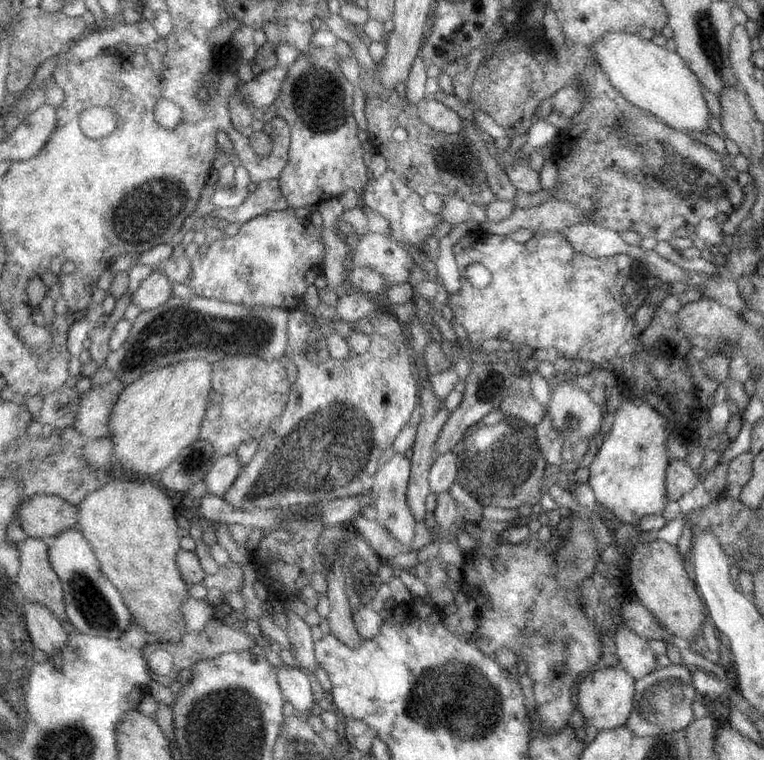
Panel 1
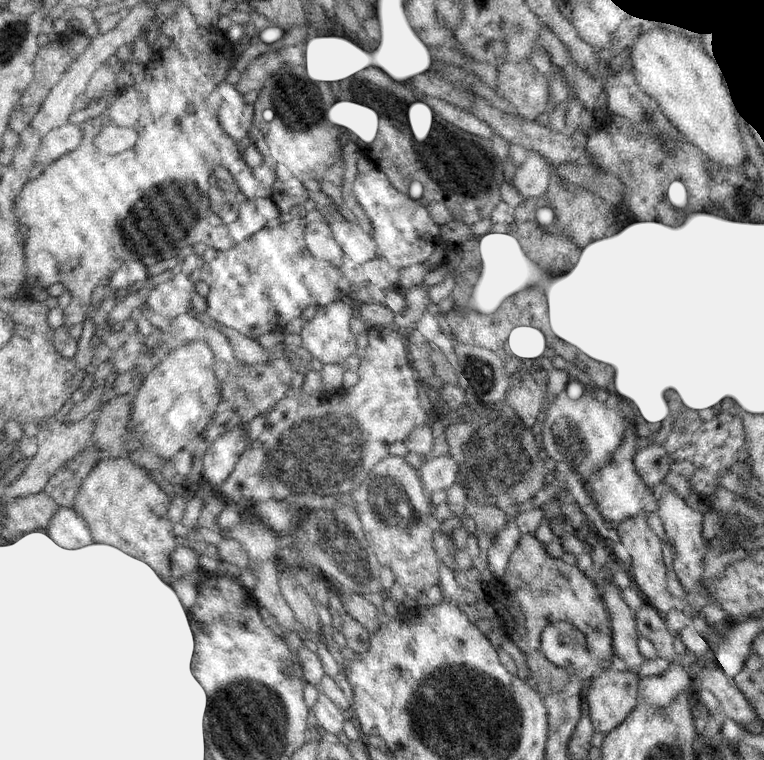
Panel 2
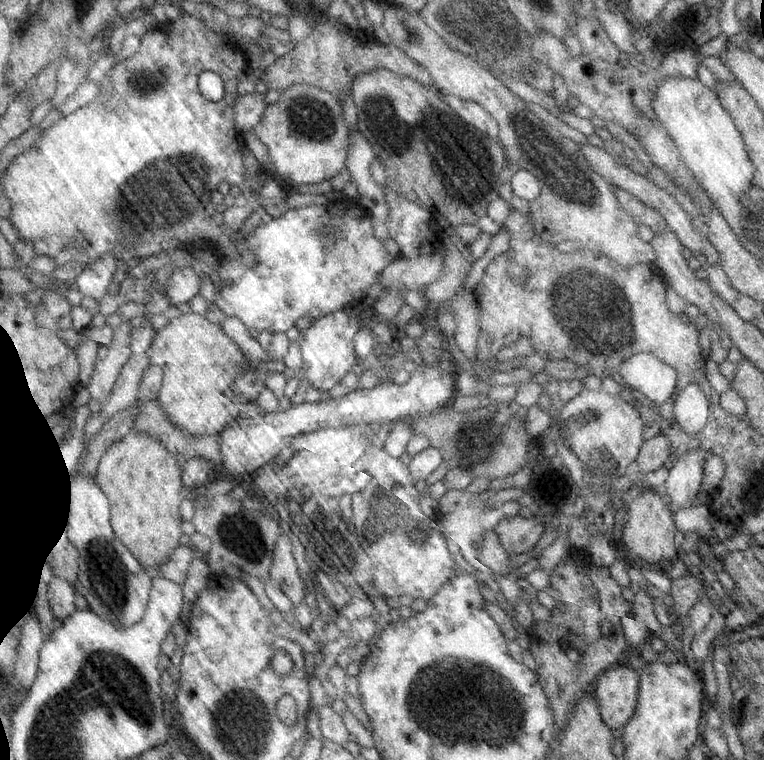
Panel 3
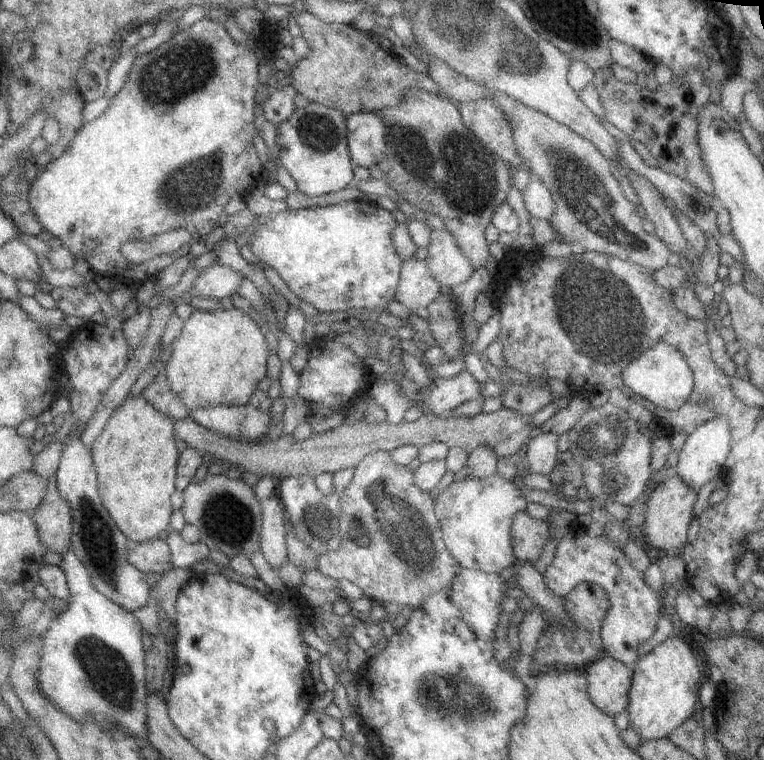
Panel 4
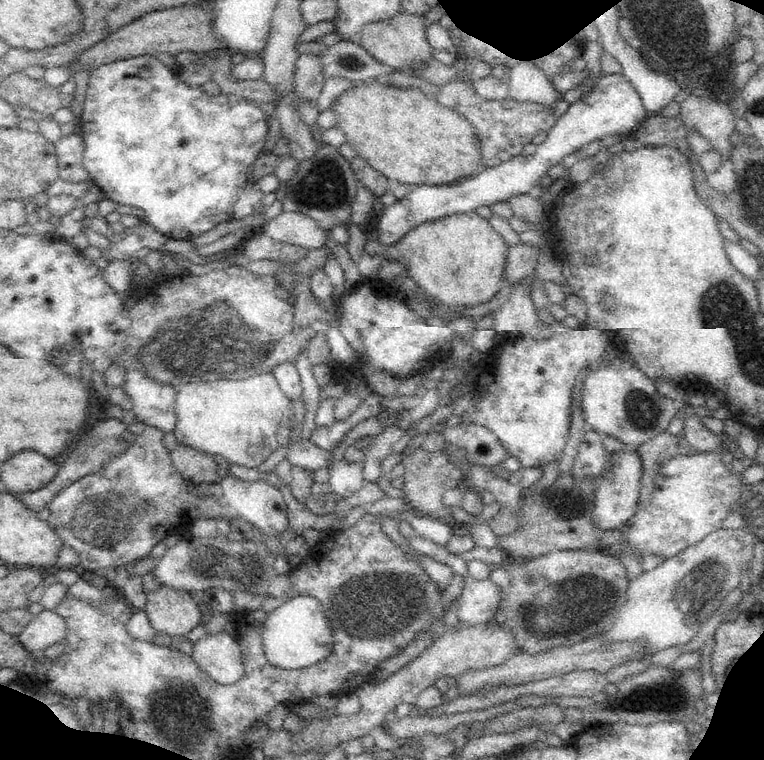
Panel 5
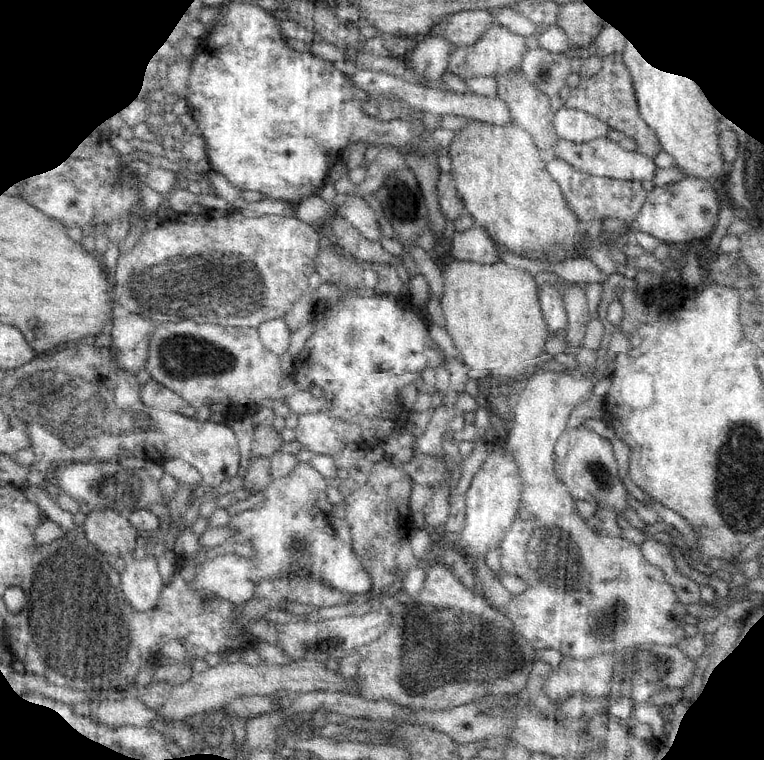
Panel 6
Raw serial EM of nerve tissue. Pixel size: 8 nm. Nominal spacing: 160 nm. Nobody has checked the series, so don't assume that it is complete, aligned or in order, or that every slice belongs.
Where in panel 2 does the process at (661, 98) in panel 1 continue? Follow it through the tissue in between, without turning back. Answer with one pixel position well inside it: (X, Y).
(689, 86)

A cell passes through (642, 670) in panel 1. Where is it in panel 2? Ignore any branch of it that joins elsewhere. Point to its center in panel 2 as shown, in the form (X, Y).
(623, 630)

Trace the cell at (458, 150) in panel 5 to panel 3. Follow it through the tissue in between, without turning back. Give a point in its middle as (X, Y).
(143, 483)

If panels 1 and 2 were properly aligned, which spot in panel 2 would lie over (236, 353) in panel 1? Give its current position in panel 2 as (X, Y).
(232, 367)

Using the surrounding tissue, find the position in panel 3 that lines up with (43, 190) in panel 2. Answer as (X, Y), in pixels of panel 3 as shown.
(14, 172)

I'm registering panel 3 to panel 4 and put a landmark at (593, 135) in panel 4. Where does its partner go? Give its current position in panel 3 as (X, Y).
(583, 130)

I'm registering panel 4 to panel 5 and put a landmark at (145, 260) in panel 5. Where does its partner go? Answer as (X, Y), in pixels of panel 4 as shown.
(359, 634)

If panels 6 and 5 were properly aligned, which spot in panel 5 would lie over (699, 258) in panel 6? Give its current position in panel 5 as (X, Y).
(632, 153)

